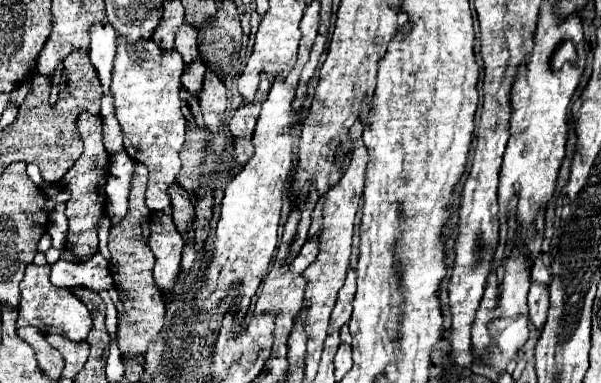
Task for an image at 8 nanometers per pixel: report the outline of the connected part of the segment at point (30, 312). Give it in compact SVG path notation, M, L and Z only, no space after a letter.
M28 265L24 271L24 279L20 285L20 305L18 305L18 321L16 327L24 327L24 325L32 325L36 329L40 329L44 335L48 333L58 333L64 335L72 341L82 341L86 339L86 335L90 333L92 327L92 319L90 319L90 311L88 307L76 299L68 289L62 287L54 287L50 283L50 267L38 267L38 265Z

